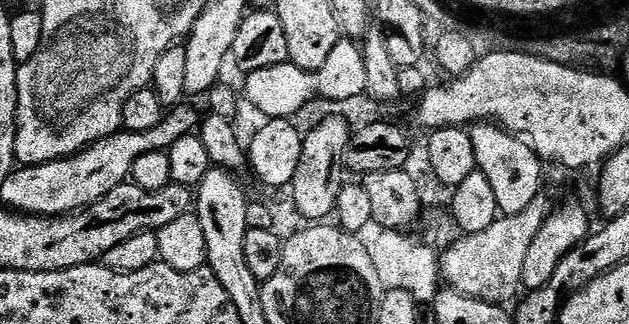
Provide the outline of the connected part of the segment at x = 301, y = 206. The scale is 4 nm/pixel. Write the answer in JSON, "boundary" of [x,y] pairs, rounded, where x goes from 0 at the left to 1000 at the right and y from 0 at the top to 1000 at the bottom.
{"boundary":[[[539,355],[514,367],[482,423],[479,500],[459,580],[469,639],[488,673],[488,682],[520,682],[534,660],[537,611],[548,568],[548,494],[561,441],[561,392],[556,392]]]}

